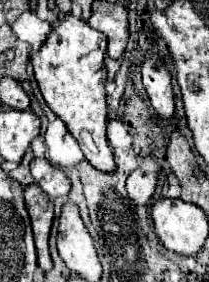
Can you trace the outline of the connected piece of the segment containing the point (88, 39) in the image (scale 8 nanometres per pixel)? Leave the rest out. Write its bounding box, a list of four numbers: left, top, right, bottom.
[31,16,115,174]

